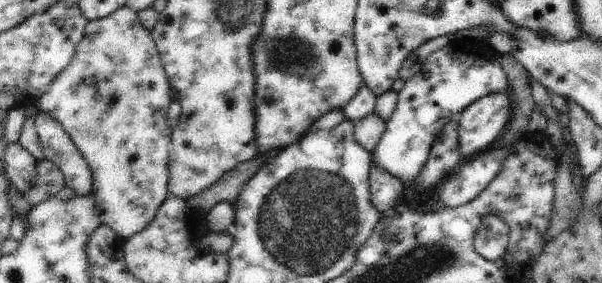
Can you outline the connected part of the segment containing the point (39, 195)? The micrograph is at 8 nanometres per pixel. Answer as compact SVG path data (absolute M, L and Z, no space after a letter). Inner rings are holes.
M38 160L36 180L33 187L23 195L32 207L35 207L38 203L57 195L65 186L64 175L57 165L49 160Z

